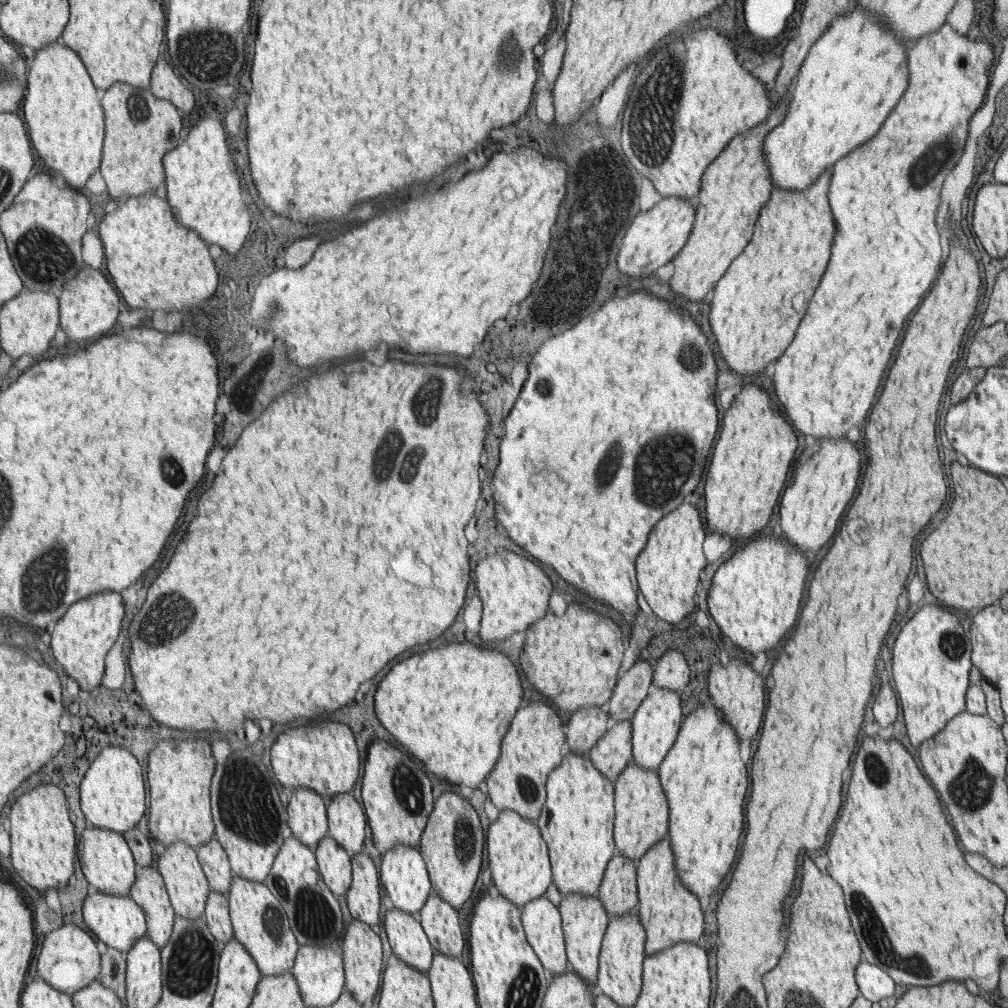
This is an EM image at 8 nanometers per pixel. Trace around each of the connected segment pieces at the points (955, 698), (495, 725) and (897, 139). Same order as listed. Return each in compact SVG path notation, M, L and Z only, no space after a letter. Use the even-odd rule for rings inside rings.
M936 604L924 606L898 630L898 636L890 645L892 653L892 678L900 708L904 715L906 730L910 744L916 749L928 738L938 734L945 726L962 711L966 710L966 695L969 687L968 676L972 668L972 640L964 632L960 617L956 618L950 610L940 608Z
M468 639L467 642L458 642L458 644L450 644L446 648L432 648L432 650L424 650L424 652L418 652L418 654L412 654L410 658L406 660L400 660L396 662L390 672L380 680L378 684L378 690L376 690L376 718L380 714L380 722L386 726L386 730L402 744L406 746L416 758L420 758L424 765L428 767L428 772L433 772L440 779L446 779L453 786L460 787L462 785L469 786L470 788L479 788L482 781L487 780L490 776L492 769L495 768L499 762L499 758L502 754L503 738L506 736L508 729L511 726L511 722L515 718L516 710L520 708L522 704L522 698L524 698L524 690L522 690L522 678L516 670L516 666L512 664L512 660L504 652L497 650L494 647L483 647L473 644Z
M944 23L940 29L916 40L906 55L908 86L904 94L884 119L878 133L834 164L828 190L836 223L832 258L796 330L796 342L791 342L787 352L775 362L772 378L776 395L792 425L809 441L820 437L846 437L854 426L860 428L866 418L864 414L872 408L880 380L904 330L904 322L938 279L938 268L942 268L942 242L936 225L940 190L948 172L964 155L970 118L983 106L994 48L988 42L970 40L968 35L958 34L950 23Z

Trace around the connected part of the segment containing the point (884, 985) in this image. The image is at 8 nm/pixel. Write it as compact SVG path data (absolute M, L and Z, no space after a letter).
M862 960L856 967L855 977L859 995L870 1000L870 1003L878 1003L883 998L895 996L895 980L879 966Z

